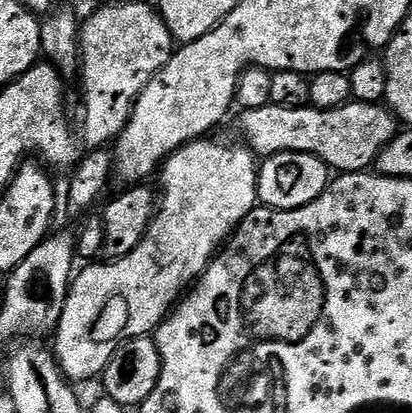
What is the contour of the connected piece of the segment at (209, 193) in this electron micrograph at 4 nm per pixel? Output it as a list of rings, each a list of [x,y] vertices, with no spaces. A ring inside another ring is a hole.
[[[210,140],[189,141],[162,162],[162,193],[160,189],[153,222],[146,228],[141,243],[125,257],[106,263],[110,265],[87,264],[90,266],[79,277],[77,274],[73,278],[70,294],[66,297],[66,305],[62,308],[57,330],[53,334],[54,345],[52,344],[58,368],[67,381],[77,383],[90,381],[93,377],[94,380],[101,378],[108,359],[112,359],[123,338],[151,336],[175,308],[184,290],[193,286],[196,279],[206,272],[216,251],[221,250],[223,244],[229,241],[238,224],[259,204],[259,166],[255,154],[242,143],[225,145],[222,141]]]

